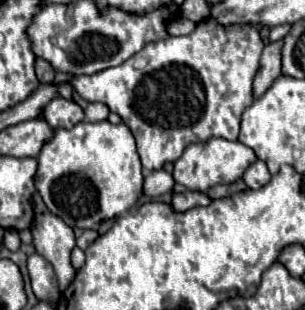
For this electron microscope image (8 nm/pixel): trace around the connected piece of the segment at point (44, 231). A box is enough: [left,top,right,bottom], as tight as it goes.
[31,212,75,288]

